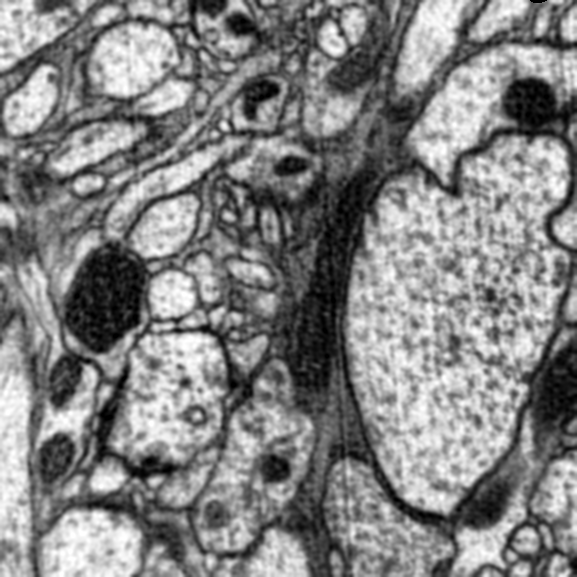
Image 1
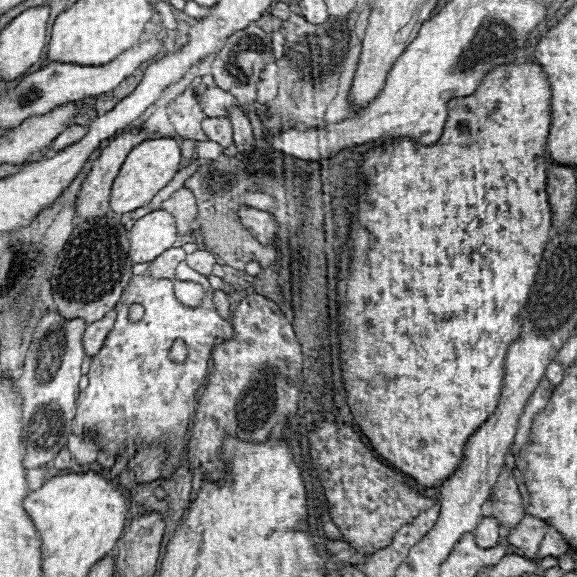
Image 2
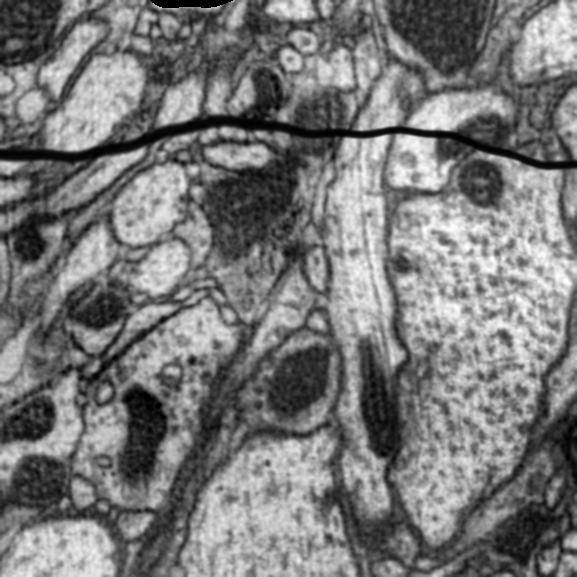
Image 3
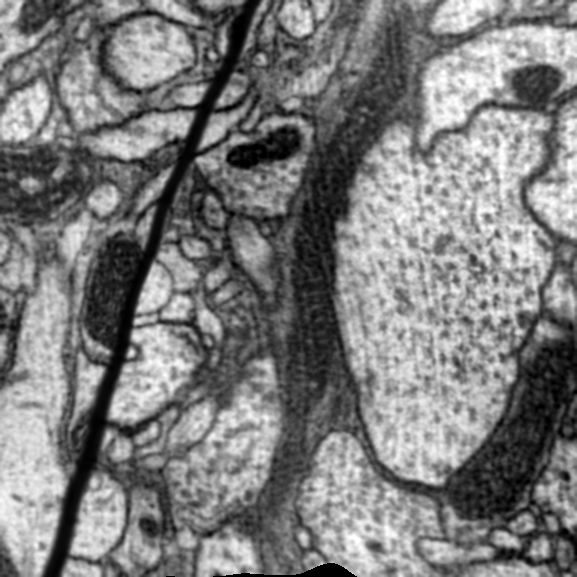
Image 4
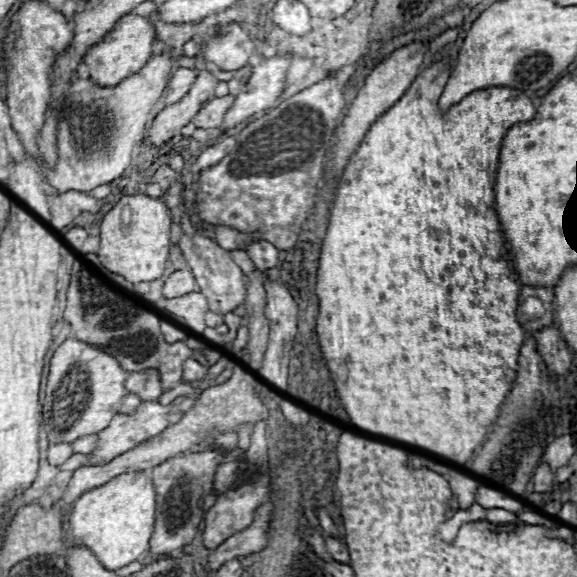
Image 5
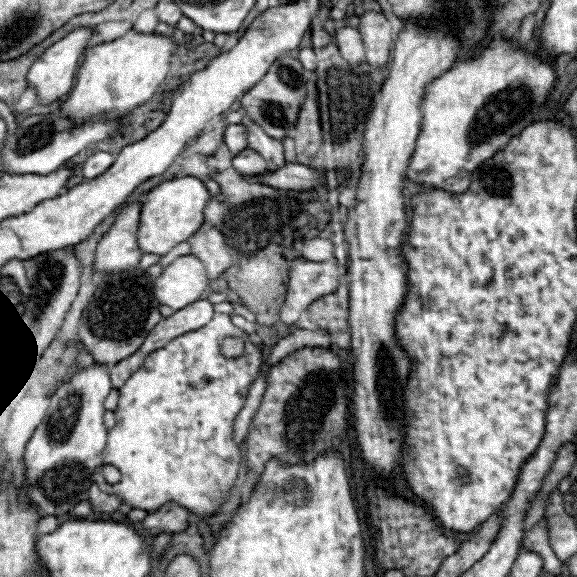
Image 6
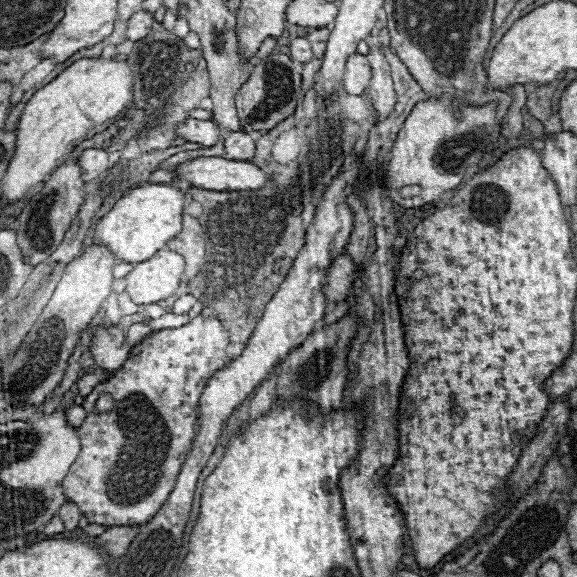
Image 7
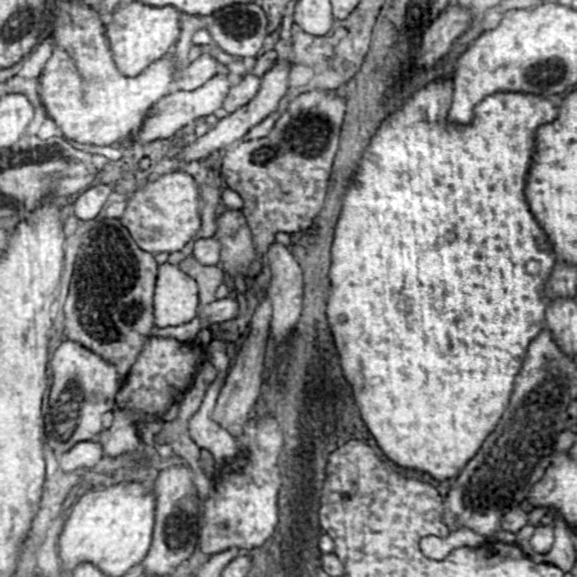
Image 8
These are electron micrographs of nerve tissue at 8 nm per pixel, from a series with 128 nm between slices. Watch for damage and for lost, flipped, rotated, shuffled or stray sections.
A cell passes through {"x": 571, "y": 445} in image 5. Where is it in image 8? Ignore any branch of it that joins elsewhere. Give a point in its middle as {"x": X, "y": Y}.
{"x": 565, "y": 442}

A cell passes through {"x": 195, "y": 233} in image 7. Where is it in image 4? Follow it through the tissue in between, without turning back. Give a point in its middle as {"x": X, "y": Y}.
{"x": 187, "y": 275}

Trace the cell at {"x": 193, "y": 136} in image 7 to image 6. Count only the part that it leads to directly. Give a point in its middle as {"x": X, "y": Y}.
{"x": 235, "y": 138}

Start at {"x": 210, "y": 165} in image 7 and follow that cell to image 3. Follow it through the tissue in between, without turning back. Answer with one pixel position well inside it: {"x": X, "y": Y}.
{"x": 231, "y": 155}

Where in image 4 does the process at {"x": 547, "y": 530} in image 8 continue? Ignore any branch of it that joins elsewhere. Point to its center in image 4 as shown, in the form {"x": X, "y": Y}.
{"x": 540, "y": 549}

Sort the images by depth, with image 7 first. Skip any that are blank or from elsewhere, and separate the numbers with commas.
7, 3, 6, 2, 1, 4, 8, 5

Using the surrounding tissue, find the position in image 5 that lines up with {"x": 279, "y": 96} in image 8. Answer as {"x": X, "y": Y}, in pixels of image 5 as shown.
{"x": 258, "y": 106}

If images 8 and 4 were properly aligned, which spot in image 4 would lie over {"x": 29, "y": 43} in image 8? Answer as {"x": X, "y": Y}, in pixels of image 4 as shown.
{"x": 37, "y": 43}

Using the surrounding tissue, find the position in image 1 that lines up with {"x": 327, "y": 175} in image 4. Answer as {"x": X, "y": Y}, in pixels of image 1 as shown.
{"x": 349, "y": 190}

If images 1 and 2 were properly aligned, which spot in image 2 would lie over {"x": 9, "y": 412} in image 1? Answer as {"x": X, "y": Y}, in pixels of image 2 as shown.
{"x": 3, "y": 369}

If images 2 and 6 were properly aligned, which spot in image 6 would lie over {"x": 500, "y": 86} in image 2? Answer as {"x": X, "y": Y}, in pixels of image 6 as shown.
{"x": 533, "y": 137}

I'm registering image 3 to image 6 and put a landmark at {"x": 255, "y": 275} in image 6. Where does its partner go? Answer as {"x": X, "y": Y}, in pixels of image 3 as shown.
{"x": 241, "y": 262}

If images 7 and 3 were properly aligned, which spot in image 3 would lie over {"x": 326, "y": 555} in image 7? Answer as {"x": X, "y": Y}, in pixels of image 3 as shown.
{"x": 323, "y": 549}

